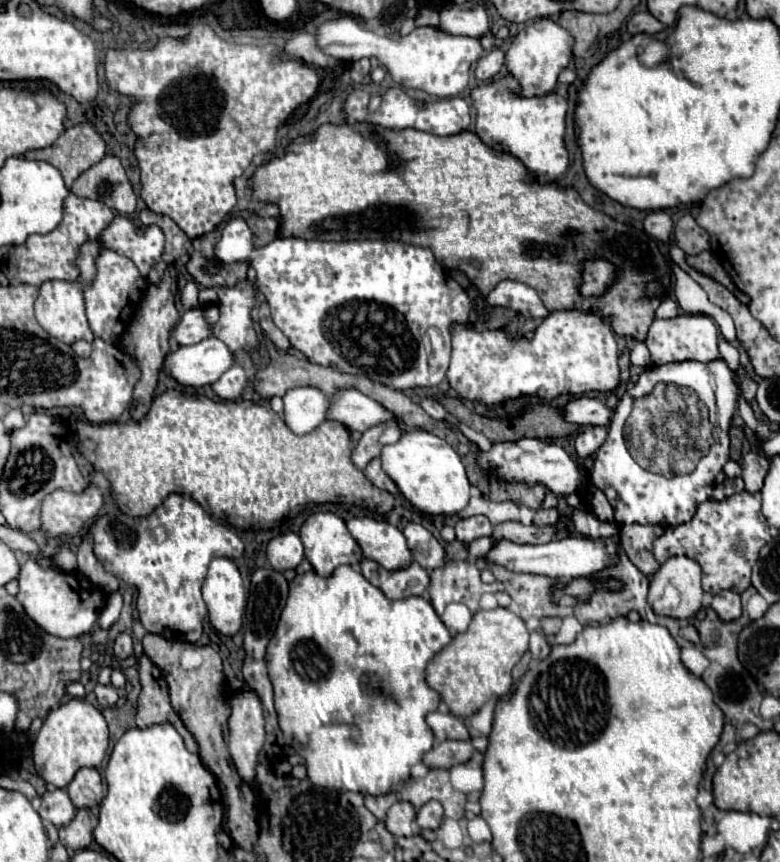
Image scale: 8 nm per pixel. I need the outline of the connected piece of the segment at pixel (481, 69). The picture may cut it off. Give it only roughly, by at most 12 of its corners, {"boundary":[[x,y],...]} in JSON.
{"boundary":[[493,49],[475,67],[477,81],[489,81],[505,65],[505,53]]}

